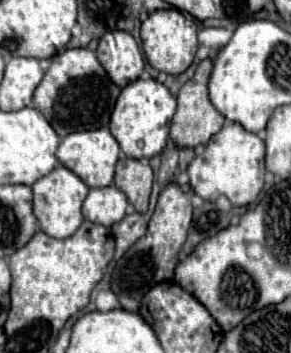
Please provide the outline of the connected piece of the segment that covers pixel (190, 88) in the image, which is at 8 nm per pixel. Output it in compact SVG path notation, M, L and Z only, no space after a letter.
M205 58L199 62L197 66L197 72L193 76L191 82L187 82L181 90L179 90L179 96L177 96L177 112L171 120L171 130L169 130L169 136L171 140L177 144L177 146L191 146L191 148L197 148L199 144L207 144L209 138L213 134L217 134L225 122L225 118L215 110L215 106L211 104L209 100L209 90L207 90L207 82L209 82L209 76L211 76L211 70L213 70L213 60L211 58Z

